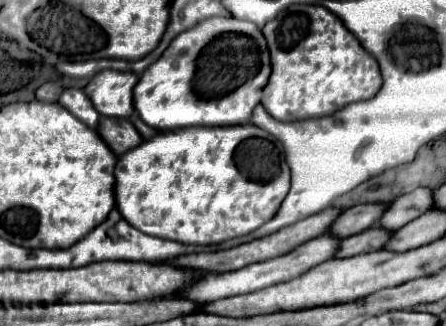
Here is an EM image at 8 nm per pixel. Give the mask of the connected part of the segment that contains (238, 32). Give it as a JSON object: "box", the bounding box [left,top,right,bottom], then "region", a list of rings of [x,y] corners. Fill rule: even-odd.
{"box":[134,16,270,130],"region":[[[232,16],[208,18],[176,36],[164,50],[164,54],[144,70],[134,88],[134,108],[140,114],[140,118],[154,130],[174,130],[184,126],[248,124],[254,106],[260,104],[260,96],[268,82],[268,76],[270,56],[260,28],[244,20],[236,20]]]}

